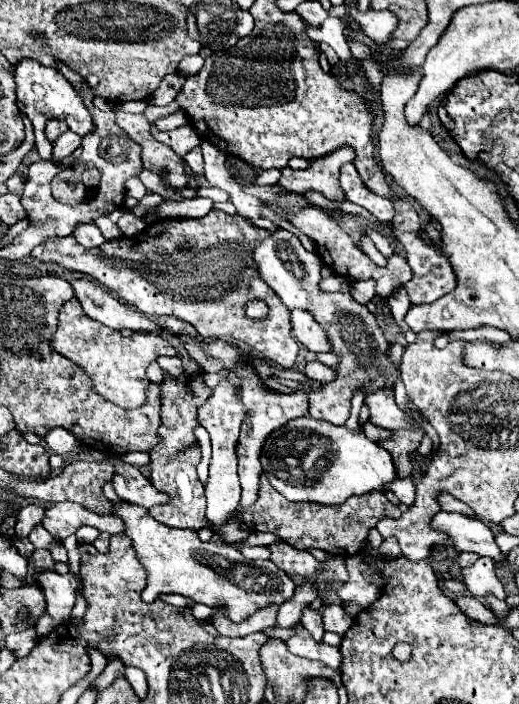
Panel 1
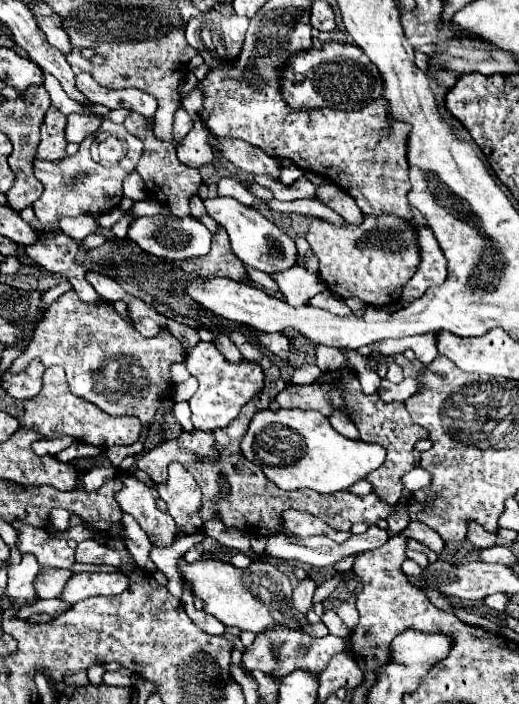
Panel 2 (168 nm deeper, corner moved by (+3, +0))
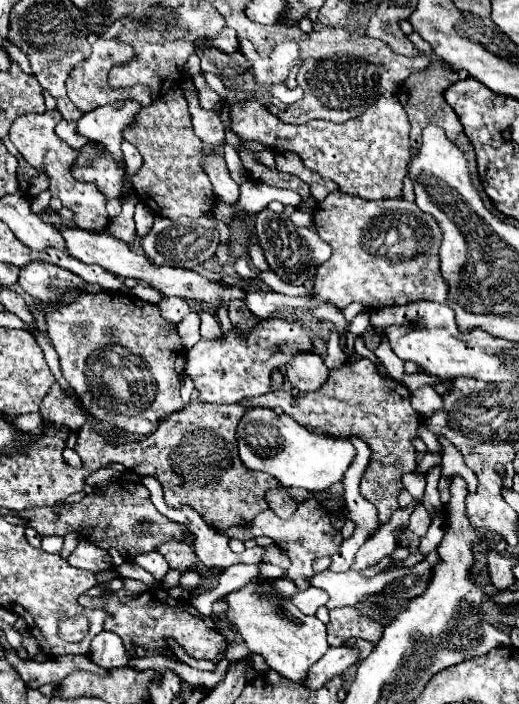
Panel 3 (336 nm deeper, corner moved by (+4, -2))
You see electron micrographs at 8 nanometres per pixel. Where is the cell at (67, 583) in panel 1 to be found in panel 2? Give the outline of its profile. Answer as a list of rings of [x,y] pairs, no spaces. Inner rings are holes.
[[[112,572],[112,574],[74,574],[68,584],[62,590],[62,600],[68,604],[76,604],[90,596],[106,596],[106,594],[120,594],[130,586],[130,580],[126,580],[124,572]]]

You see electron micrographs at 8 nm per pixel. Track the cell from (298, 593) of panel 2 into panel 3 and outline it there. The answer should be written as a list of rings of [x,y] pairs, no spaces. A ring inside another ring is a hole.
[[[307,500],[303,504],[299,504],[299,508],[295,510],[295,514],[289,518],[289,520],[283,520],[279,518],[273,510],[265,510],[261,512],[253,522],[251,522],[251,534],[257,538],[257,536],[269,536],[273,538],[281,548],[285,548],[287,556],[291,558],[291,566],[287,570],[287,578],[295,582],[295,586],[299,588],[299,592],[305,592],[309,588],[309,582],[307,578],[311,578],[315,572],[311,568],[311,564],[321,558],[321,556],[333,556],[341,542],[343,542],[343,536],[339,530],[335,530],[331,526],[331,520],[327,516],[327,512],[323,510],[323,506],[317,502],[317,500]]]

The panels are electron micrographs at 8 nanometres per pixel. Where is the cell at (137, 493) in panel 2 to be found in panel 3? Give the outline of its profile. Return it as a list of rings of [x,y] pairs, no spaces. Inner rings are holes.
[[[169,540],[169,542],[163,542],[159,548],[157,548],[159,554],[163,554],[169,562],[171,568],[177,568],[181,572],[185,572],[187,568],[193,568],[195,562],[197,562],[197,556],[193,554],[193,550],[183,542],[183,540]]]

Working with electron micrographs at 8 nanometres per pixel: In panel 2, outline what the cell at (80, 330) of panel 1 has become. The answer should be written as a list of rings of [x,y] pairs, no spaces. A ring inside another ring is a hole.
[[[74,290],[64,292],[58,300],[54,300],[46,312],[42,322],[34,332],[34,340],[12,363],[10,370],[20,372],[32,358],[42,358],[44,366],[62,366],[66,370],[70,392],[96,404],[102,412],[110,416],[136,416],[142,426],[154,422],[162,400],[172,396],[172,380],[170,366],[176,362],[184,362],[186,354],[176,336],[170,332],[160,332],[154,338],[142,336],[134,324],[126,322],[112,306],[112,302],[102,304],[82,304]],[[128,358],[132,364],[144,368],[144,374],[134,378],[134,382],[124,382],[122,374],[118,378],[108,378],[100,382],[100,372],[110,360]]]

